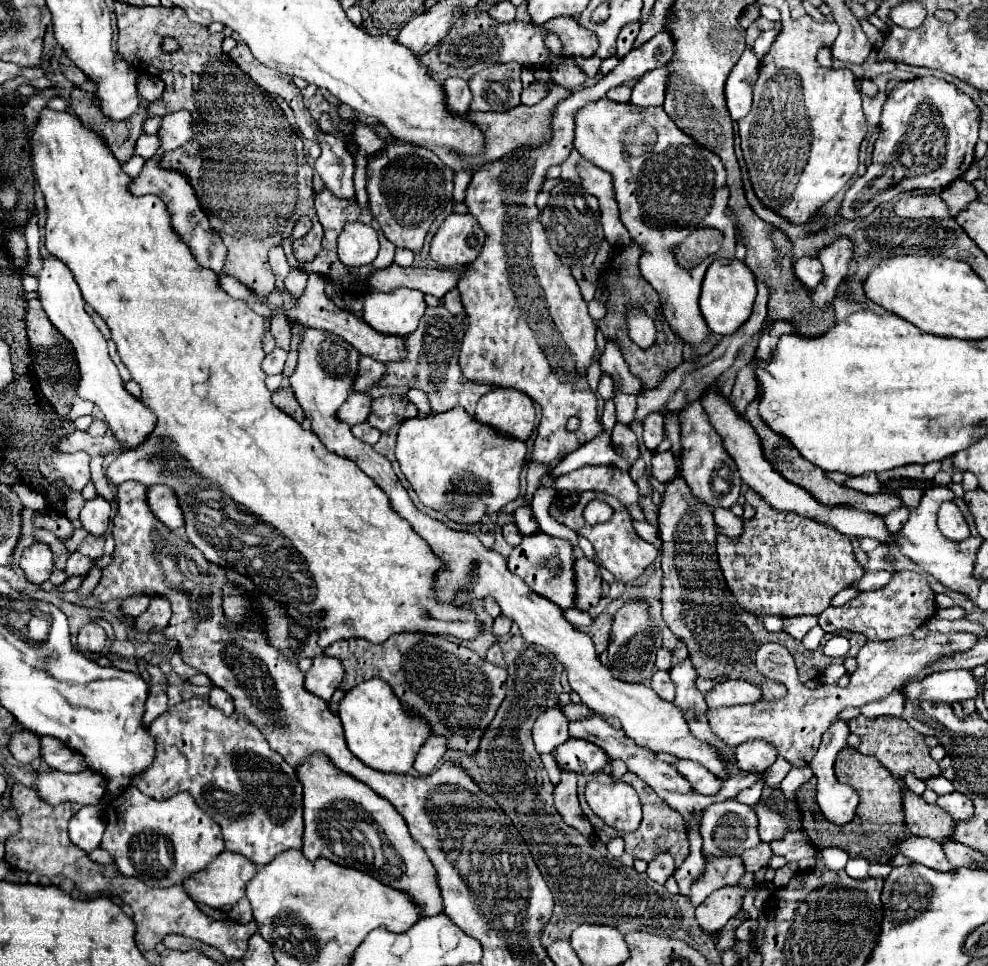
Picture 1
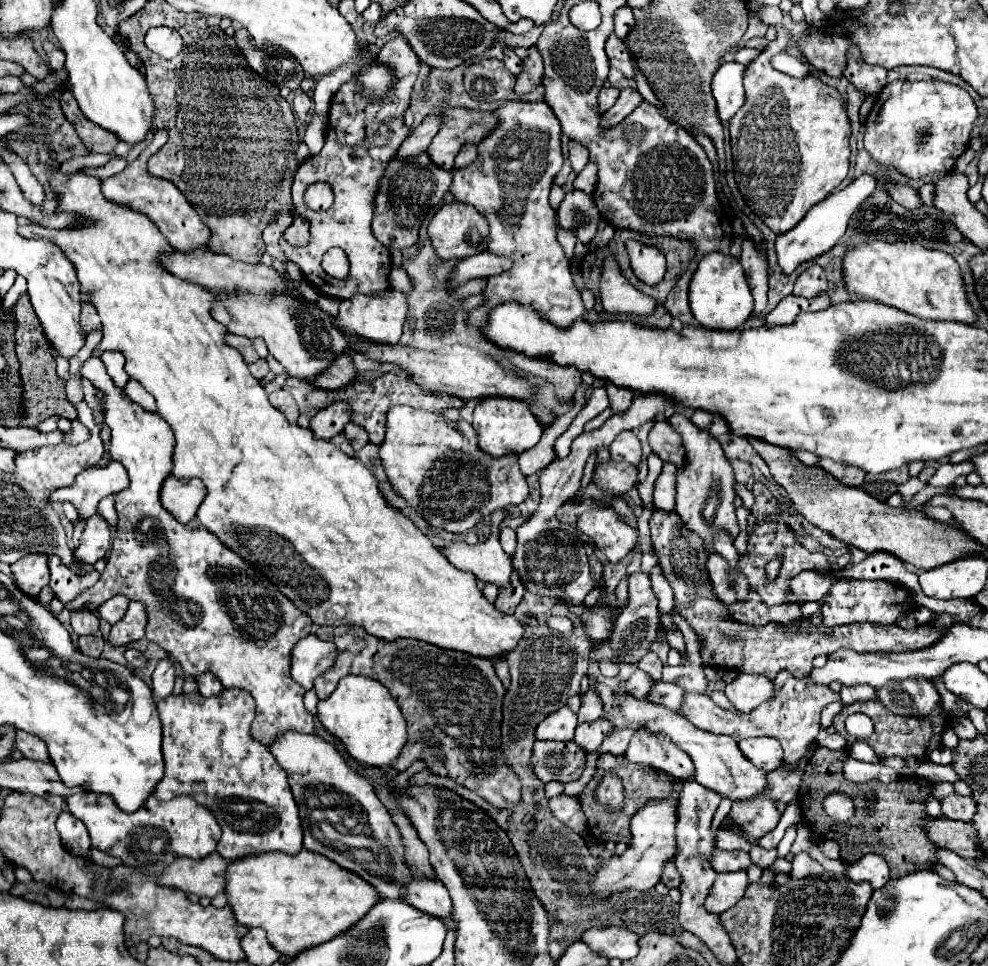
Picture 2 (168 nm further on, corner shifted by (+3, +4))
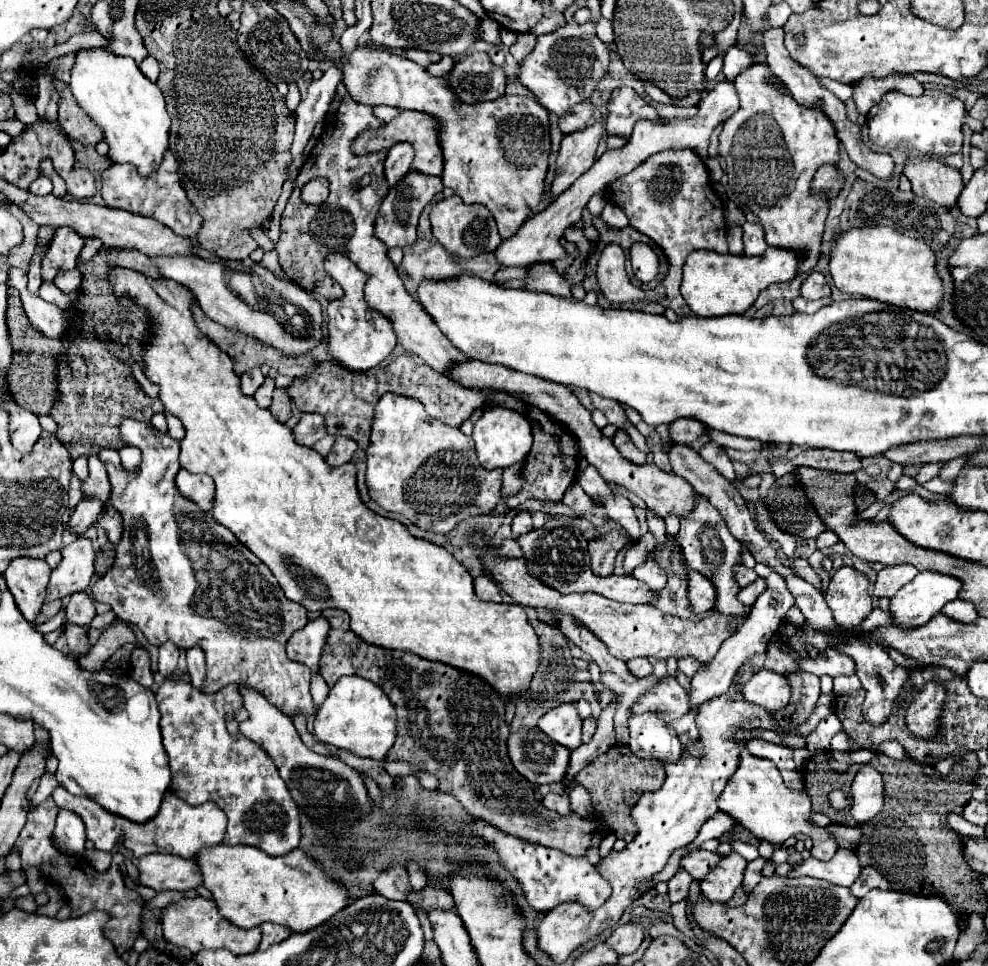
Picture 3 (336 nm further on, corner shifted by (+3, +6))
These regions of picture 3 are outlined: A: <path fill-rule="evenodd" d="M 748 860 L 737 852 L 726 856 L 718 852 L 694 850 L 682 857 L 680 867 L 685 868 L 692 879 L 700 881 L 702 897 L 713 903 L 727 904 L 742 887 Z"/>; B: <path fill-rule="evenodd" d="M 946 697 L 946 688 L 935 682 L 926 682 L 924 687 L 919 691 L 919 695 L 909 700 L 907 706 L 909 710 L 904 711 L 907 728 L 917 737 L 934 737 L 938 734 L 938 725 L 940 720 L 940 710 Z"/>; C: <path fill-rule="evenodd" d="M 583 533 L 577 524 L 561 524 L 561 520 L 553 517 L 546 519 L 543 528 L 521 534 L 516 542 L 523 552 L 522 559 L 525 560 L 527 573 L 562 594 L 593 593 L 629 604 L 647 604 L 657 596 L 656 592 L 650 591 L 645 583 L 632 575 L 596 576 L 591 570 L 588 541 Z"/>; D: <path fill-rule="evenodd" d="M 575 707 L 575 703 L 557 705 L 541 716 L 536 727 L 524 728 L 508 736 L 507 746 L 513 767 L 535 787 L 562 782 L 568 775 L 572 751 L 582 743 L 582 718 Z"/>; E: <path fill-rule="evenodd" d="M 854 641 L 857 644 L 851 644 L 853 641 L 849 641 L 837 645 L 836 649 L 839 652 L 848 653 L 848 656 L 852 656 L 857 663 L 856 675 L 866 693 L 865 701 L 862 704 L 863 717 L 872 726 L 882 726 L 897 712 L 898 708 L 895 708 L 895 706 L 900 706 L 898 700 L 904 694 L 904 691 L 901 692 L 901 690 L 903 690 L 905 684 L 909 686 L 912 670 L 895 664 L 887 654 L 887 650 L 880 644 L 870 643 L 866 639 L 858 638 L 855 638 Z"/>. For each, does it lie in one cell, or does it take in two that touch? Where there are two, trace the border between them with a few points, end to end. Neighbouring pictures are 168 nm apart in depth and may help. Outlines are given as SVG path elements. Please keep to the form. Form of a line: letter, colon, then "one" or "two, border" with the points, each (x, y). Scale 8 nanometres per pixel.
A: two, border (723, 856), (720, 862), (701, 881)
B: one
C: one
D: two, border (536, 727), (552, 741), (572, 750)
E: one

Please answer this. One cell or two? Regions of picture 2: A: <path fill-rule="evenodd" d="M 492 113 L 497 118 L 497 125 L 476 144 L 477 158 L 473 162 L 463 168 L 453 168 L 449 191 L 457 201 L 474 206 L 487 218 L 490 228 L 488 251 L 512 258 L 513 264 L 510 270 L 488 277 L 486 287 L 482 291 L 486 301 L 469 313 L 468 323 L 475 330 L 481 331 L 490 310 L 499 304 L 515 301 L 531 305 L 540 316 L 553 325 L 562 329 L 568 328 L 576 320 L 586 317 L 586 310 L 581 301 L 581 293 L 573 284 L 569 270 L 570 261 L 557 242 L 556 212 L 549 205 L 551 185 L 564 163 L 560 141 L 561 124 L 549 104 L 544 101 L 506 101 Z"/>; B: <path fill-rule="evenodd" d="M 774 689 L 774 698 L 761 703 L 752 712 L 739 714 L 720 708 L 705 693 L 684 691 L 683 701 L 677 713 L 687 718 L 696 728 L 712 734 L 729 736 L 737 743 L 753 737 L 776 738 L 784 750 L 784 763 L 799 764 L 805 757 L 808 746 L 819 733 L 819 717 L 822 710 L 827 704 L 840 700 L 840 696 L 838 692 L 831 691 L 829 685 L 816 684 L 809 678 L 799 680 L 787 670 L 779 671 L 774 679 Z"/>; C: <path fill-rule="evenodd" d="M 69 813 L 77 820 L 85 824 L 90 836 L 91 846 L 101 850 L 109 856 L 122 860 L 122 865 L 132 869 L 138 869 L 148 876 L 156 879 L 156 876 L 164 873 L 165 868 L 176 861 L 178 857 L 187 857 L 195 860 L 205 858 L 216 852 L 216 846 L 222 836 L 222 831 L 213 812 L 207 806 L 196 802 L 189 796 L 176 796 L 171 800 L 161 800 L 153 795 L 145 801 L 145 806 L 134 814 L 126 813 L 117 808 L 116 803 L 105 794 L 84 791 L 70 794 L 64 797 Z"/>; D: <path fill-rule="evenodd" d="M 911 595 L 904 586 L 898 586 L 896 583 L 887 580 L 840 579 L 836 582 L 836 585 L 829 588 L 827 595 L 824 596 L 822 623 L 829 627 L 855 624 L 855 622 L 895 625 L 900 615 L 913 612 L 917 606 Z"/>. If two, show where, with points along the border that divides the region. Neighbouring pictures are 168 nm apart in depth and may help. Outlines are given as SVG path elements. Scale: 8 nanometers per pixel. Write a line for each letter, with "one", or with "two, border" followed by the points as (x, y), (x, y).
A: one
B: one
C: one
D: one

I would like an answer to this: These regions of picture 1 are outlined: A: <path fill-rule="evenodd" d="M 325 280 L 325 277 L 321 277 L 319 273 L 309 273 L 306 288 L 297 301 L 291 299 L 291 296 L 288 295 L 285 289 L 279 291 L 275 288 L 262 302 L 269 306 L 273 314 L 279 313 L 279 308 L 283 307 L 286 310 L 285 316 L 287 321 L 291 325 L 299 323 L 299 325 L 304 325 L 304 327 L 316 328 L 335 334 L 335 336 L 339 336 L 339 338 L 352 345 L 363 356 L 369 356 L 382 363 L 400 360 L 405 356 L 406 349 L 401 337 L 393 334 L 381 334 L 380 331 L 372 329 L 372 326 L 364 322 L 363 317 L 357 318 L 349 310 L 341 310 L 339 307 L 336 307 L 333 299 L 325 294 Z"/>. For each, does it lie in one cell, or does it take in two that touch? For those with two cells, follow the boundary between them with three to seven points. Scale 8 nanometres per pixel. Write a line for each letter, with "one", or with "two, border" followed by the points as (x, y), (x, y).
A: one

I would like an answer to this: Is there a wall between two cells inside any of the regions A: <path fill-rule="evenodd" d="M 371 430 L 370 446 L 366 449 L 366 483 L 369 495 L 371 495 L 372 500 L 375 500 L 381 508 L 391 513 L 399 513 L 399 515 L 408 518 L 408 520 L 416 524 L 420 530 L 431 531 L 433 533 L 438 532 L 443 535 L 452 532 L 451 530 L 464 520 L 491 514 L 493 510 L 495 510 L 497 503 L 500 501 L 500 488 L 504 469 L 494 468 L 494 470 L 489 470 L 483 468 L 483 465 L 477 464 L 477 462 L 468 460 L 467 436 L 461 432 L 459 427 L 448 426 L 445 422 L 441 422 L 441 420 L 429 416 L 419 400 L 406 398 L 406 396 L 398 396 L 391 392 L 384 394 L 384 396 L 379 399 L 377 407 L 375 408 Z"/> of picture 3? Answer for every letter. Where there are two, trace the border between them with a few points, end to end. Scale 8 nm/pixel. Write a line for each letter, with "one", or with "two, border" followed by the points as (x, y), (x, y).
A: one

